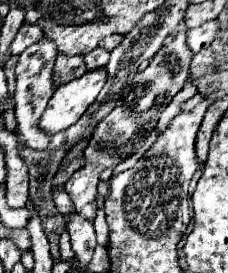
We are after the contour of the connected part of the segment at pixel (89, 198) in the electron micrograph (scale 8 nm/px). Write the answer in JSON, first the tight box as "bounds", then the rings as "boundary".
{"bounds":[64,32,192,222],"boundary":[[[178,32],[168,46],[162,46],[158,50],[158,54],[150,60],[150,66],[138,72],[138,76],[132,80],[132,86],[130,86],[132,90],[124,92],[116,108],[96,126],[92,140],[84,150],[86,164],[78,172],[74,172],[64,186],[64,190],[68,192],[68,196],[76,206],[76,212],[82,218],[88,218],[90,222],[96,218],[96,210],[98,210],[96,186],[100,182],[100,172],[106,168],[114,168],[144,144],[150,130],[156,126],[162,110],[182,90],[190,74],[190,60],[192,60],[192,50],[186,46],[186,32]]]}

